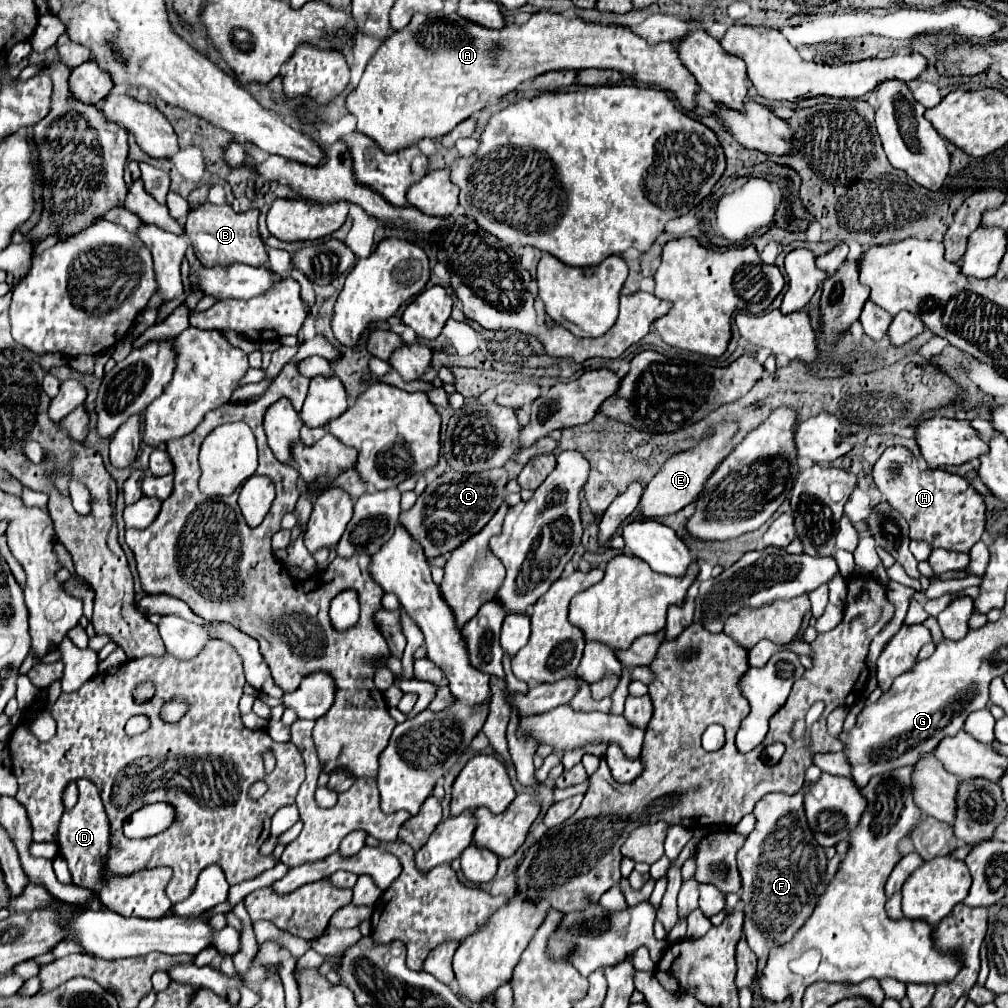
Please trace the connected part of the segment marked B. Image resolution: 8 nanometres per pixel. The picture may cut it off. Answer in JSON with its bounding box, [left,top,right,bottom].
[184,202,266,266]

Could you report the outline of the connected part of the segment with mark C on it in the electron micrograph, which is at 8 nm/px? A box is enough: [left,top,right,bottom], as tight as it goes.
[398,468,508,558]

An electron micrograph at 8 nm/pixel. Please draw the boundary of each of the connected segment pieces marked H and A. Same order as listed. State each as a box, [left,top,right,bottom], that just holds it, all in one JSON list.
[[874,446,984,552],[346,10,698,154]]

